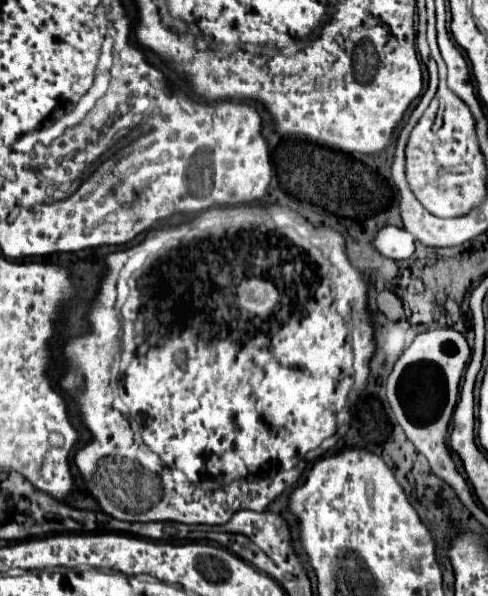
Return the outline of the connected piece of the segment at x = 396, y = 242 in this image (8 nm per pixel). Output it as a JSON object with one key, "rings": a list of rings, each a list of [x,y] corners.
{"rings":[[[384,226],[376,232],[376,238],[372,240],[372,246],[390,260],[406,260],[414,254],[414,238],[410,232],[398,226]]]}

